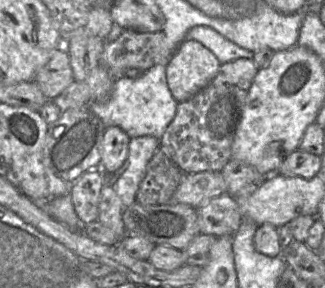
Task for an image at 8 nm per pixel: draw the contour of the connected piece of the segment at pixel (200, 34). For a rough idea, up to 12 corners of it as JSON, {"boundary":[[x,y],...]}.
{"boundary":[[195,26],[185,39],[200,42],[220,65],[254,53],[208,26]]}

